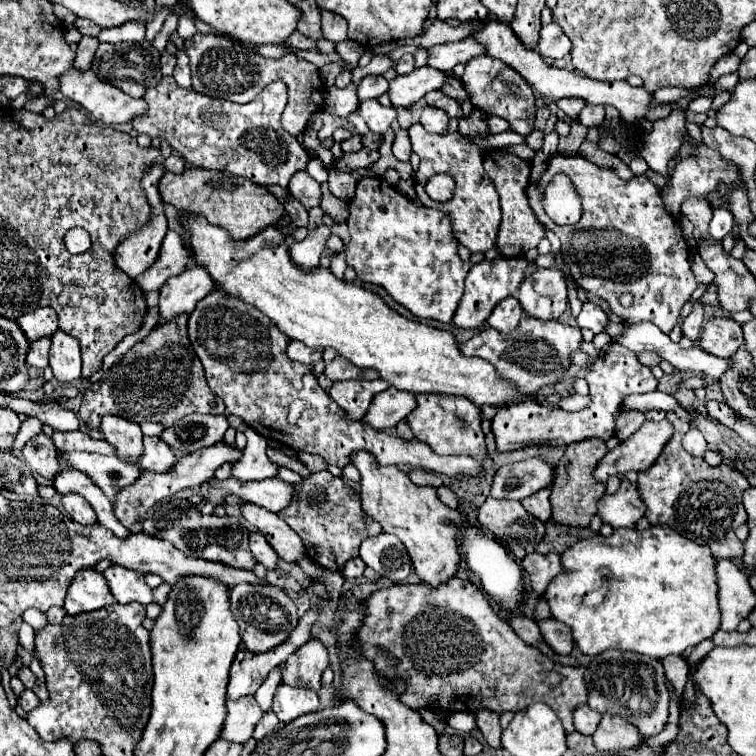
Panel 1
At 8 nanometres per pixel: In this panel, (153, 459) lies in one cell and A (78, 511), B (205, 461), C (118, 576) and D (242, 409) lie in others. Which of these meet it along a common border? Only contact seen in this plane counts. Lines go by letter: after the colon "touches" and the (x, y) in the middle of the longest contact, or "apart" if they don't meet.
A: apart
B: touches (160, 472)
C: apart
D: apart

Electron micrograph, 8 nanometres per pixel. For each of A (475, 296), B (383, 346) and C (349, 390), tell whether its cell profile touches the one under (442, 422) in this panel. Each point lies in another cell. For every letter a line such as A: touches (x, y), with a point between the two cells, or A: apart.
A: apart
B: touches (450, 394)
C: apart

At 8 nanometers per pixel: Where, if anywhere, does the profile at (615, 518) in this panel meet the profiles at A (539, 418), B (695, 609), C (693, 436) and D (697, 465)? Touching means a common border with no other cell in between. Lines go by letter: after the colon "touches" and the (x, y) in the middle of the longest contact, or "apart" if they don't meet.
A: apart
B: touches (625, 527)
C: apart
D: touches (642, 498)

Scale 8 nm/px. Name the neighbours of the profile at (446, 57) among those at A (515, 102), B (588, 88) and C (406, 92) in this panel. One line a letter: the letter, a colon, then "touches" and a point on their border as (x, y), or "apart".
A: touches (476, 56)
B: touches (481, 43)
C: touches (439, 69)

